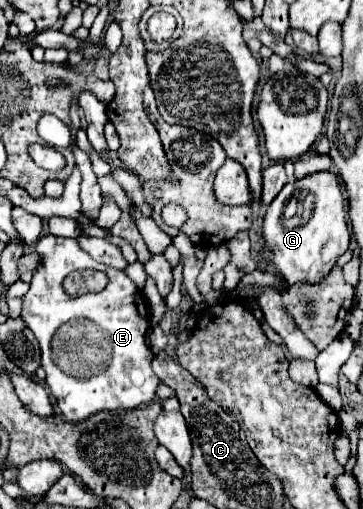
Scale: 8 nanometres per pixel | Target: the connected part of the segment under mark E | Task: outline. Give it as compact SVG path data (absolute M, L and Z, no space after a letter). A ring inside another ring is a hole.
M44 235L36 243L36 253L40 255L40 265L36 267L28 293L22 297L22 319L40 343L46 385L50 387L50 393L54 395L64 419L76 423L88 419L98 411L128 411L140 405L148 405L148 401L154 401L160 381L150 367L152 351L146 343L150 321L144 295L136 289L136 285L128 279L124 271L94 261L88 253L84 253L84 249L80 249L76 239ZM78 269L104 271L108 275L108 285L100 293L86 293L72 299L64 291L62 279Z

